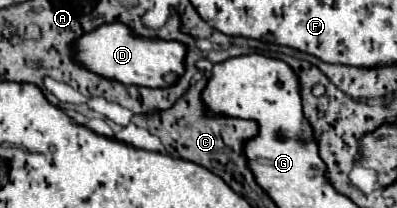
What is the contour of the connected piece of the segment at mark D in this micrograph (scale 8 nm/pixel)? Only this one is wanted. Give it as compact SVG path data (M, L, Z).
M103 24L97 30L81 36L75 42L75 60L85 68L123 84L147 86L147 88L167 88L173 86L185 74L187 46L175 40L161 38L139 38L131 32L127 24Z

